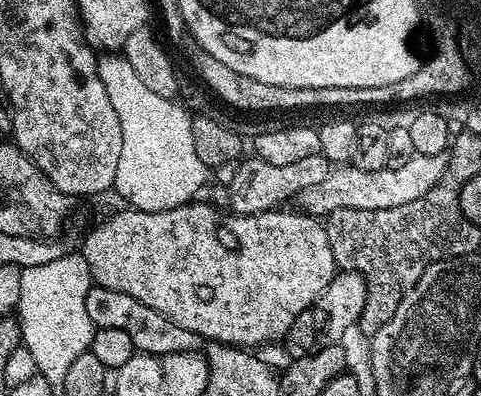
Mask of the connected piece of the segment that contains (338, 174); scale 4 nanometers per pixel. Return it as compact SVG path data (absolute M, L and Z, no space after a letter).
M443 154L413 155L407 165L383 171L364 171L352 165L341 165L330 170L326 180L319 185L310 185L298 192L296 206L306 215L327 217L335 209L391 209L395 205L407 205L407 201L415 201L415 197L421 197L436 185L448 164L449 156Z

